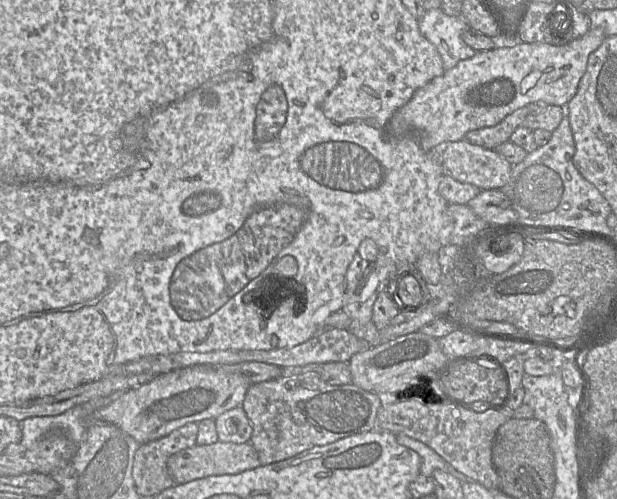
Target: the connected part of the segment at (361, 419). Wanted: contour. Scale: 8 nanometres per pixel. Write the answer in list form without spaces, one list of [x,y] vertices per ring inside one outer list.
[[[316,371],[253,383],[242,403],[252,423],[250,443],[261,465],[283,461],[315,446],[375,430],[381,406],[378,394],[353,383],[331,385]]]

